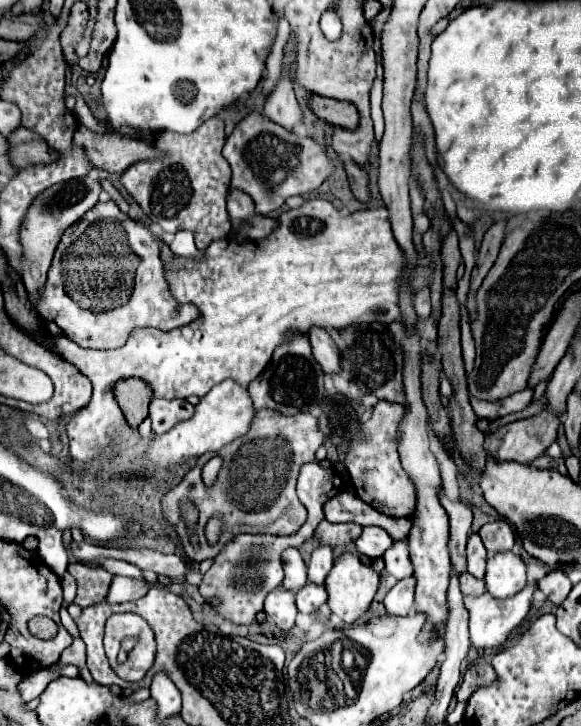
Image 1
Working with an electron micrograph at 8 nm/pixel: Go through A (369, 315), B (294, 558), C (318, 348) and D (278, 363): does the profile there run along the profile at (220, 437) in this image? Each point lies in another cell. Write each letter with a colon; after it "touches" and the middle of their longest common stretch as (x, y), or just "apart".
A: touches (224, 380)
B: apart
C: apart
D: touches (251, 400)

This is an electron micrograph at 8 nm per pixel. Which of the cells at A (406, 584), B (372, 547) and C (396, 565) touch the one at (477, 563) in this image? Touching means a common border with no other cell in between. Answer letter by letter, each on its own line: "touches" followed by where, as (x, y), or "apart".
A: apart
B: apart
C: apart

